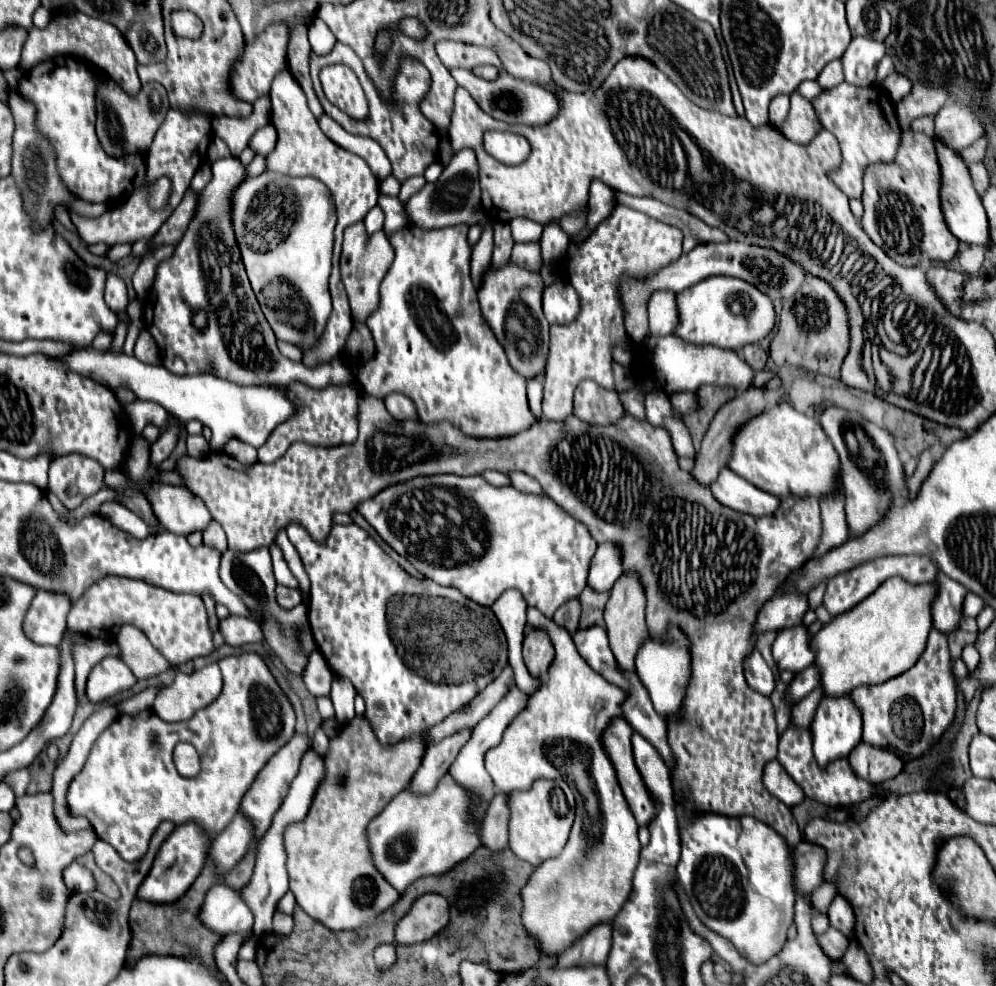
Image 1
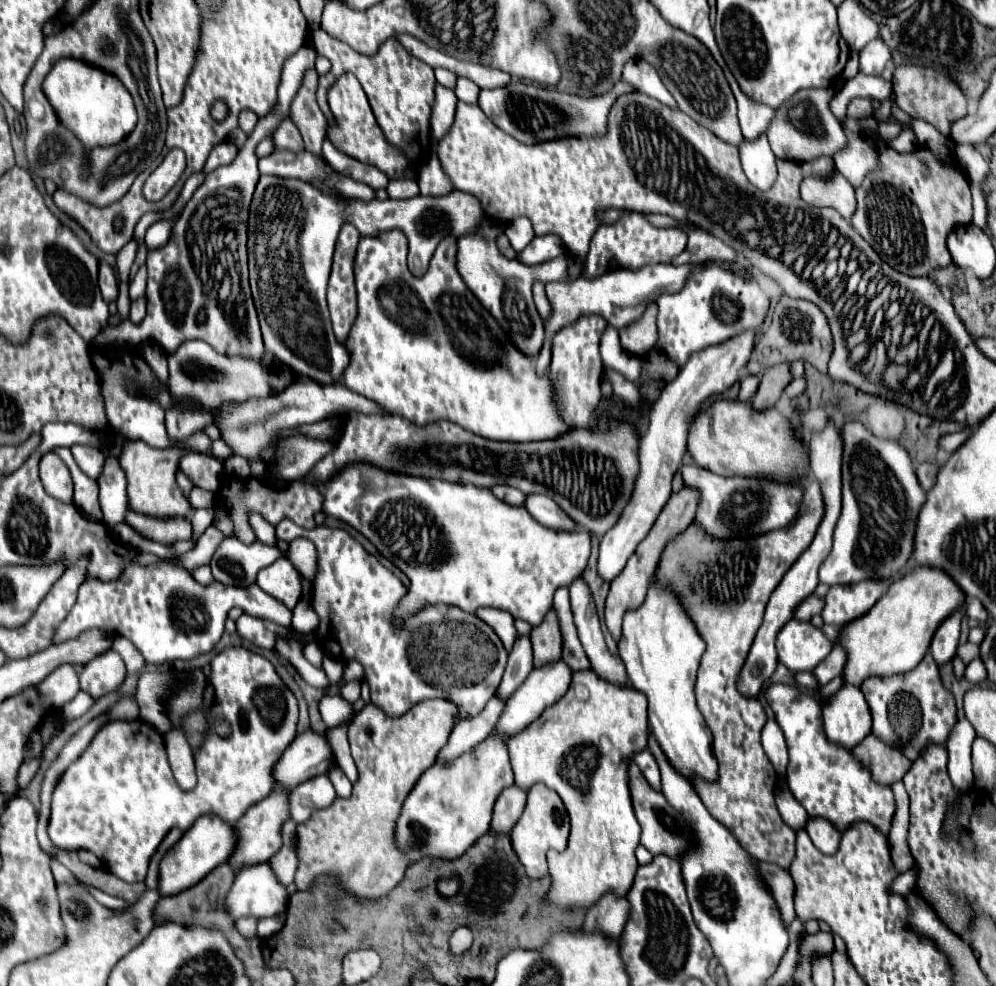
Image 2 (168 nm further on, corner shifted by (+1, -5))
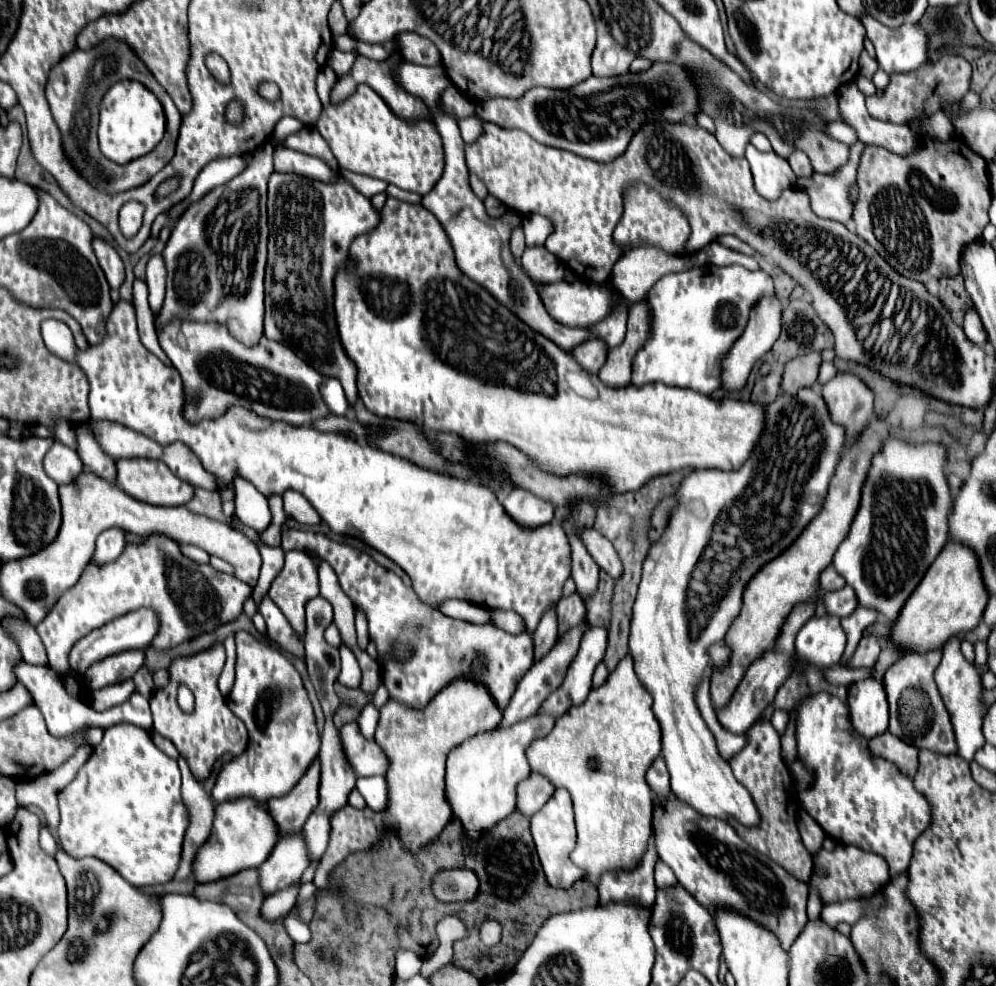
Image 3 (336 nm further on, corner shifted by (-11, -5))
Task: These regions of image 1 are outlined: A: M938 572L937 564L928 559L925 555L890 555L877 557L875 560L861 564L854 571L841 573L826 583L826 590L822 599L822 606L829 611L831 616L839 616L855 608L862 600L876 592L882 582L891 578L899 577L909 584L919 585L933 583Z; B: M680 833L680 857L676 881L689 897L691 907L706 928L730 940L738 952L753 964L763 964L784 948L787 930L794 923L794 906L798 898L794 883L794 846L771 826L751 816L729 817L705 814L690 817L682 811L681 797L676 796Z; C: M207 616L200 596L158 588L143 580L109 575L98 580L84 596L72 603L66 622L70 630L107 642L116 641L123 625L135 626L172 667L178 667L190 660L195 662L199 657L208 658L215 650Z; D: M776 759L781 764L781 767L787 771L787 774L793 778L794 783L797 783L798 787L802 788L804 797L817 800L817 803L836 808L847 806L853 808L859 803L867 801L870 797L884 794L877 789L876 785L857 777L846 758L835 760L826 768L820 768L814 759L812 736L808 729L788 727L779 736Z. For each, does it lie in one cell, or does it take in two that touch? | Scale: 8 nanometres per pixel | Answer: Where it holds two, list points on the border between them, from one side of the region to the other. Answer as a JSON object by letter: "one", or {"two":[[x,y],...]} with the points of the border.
{"A":"one","B":"one","C":"one","D":"one"}

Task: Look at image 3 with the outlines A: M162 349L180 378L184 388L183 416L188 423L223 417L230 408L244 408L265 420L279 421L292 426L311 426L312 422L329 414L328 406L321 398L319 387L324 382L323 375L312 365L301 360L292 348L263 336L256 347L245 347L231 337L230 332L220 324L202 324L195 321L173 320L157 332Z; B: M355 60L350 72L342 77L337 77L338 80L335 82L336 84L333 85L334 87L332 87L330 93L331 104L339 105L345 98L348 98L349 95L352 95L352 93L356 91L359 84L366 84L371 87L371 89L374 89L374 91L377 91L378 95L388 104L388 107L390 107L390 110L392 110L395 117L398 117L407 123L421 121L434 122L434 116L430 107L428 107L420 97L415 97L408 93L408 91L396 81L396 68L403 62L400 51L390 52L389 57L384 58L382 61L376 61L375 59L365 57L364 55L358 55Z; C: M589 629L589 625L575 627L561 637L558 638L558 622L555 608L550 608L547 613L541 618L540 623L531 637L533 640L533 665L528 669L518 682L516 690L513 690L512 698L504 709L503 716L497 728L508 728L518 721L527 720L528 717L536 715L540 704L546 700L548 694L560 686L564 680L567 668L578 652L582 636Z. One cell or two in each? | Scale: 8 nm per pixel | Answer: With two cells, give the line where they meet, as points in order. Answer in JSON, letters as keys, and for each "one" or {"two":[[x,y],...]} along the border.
{"A":"one","B":"one","C":{"two":[[557,640],[546,654],[534,662]]}}

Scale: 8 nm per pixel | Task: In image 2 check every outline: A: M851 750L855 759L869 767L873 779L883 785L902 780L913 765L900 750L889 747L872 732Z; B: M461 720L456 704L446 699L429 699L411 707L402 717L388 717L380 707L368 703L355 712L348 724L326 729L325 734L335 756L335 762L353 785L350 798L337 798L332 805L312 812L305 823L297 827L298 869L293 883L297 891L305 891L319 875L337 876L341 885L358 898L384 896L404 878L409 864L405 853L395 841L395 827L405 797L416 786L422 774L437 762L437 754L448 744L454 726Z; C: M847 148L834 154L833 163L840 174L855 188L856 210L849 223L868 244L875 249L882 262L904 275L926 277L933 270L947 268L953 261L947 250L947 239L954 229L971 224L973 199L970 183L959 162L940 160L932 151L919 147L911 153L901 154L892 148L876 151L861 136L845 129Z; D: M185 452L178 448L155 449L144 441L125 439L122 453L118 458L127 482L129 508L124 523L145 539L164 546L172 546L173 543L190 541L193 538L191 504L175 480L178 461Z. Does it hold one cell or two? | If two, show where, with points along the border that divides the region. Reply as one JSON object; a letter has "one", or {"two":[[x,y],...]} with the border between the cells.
{"A":"one","B":{"two":[[348,724],[346,730],[347,743],[358,773],[353,786]]},"C":{"two":[[877,151],[875,168],[869,171],[855,188]]},"D":{"two":[[128,508],[150,516],[189,515]]}}

